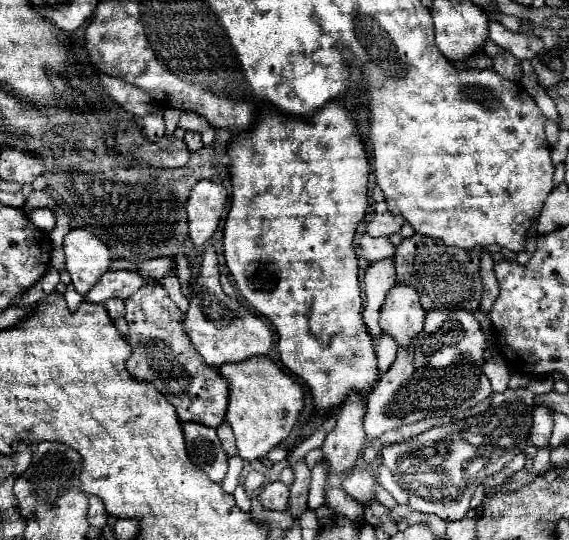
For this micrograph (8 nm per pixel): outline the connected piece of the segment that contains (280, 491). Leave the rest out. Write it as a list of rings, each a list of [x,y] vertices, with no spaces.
[[[270,482],[260,494],[262,504],[268,510],[288,510],[288,498],[290,498],[290,488],[282,482]]]

